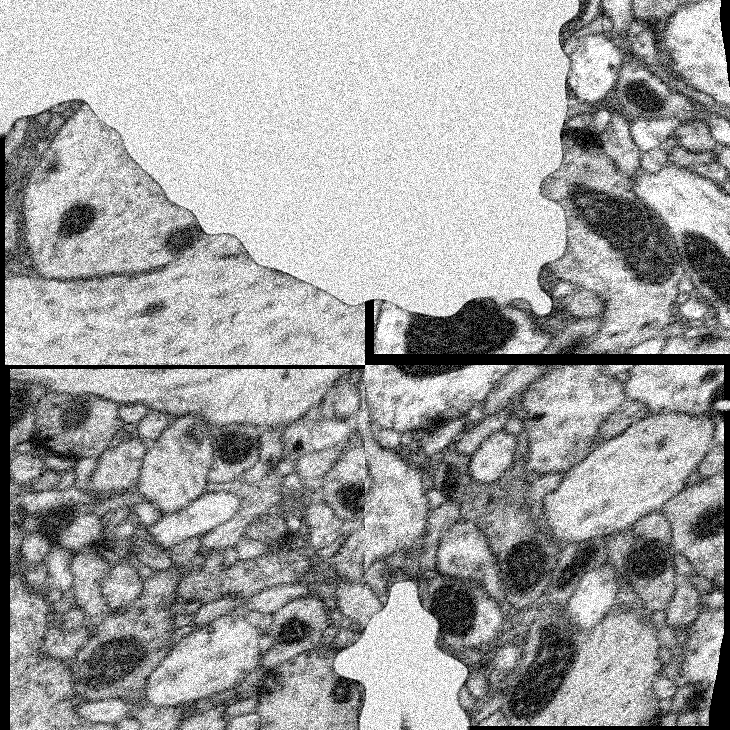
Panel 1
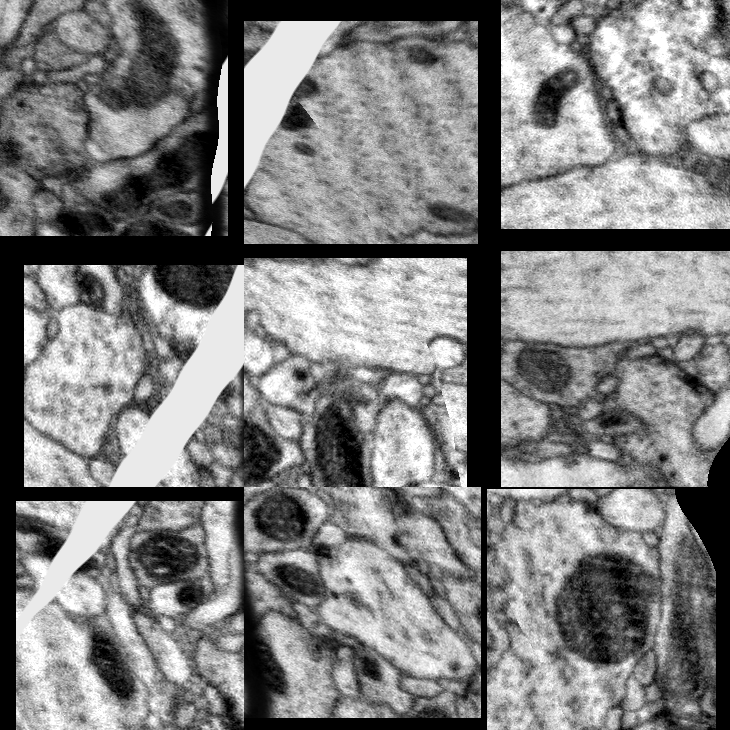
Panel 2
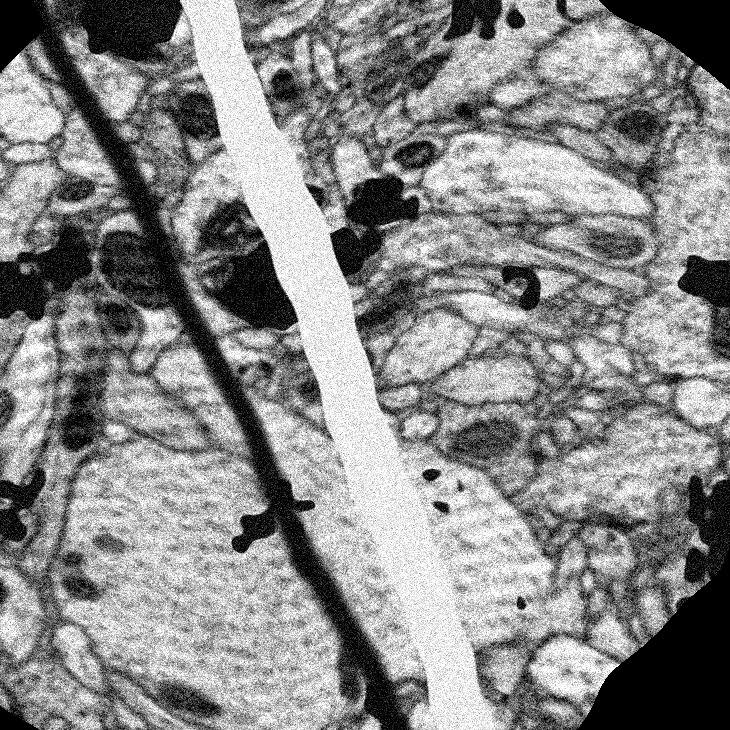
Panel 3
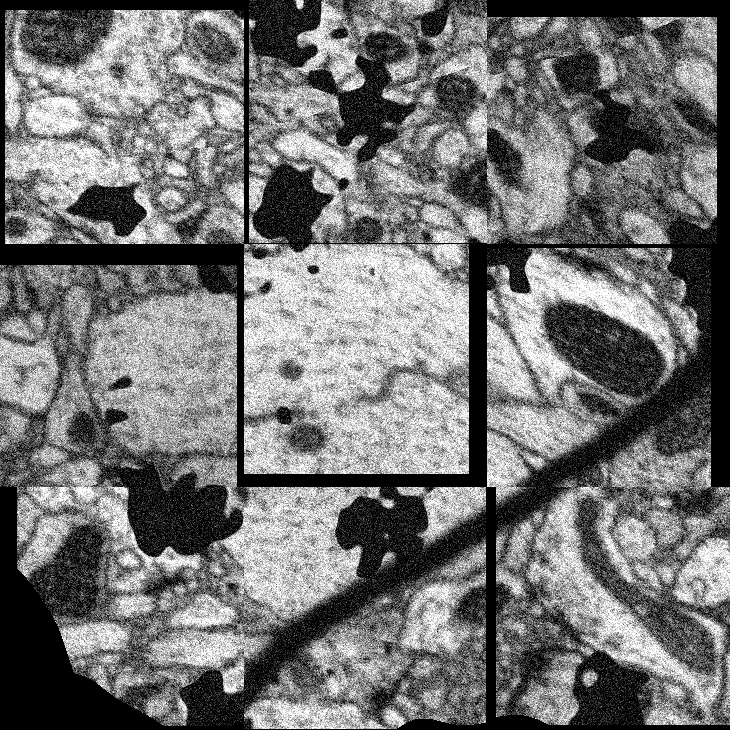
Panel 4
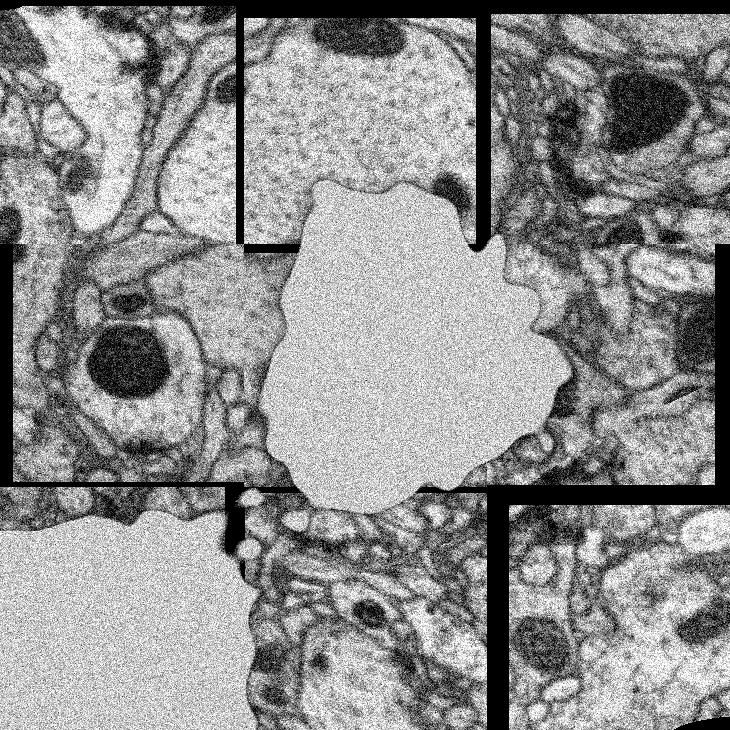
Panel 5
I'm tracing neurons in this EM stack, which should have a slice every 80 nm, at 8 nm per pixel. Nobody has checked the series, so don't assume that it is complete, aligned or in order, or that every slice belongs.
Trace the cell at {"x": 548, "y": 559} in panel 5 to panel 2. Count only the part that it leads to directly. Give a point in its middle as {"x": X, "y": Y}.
{"x": 456, "y": 522}

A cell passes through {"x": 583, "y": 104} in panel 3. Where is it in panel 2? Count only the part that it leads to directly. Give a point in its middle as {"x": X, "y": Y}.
{"x": 380, "y": 681}

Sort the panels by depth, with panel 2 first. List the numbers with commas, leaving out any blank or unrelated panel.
2, 3, 4, 1, 5

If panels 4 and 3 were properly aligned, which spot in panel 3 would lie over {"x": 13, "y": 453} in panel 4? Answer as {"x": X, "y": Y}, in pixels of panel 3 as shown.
{"x": 529, "y": 723}

